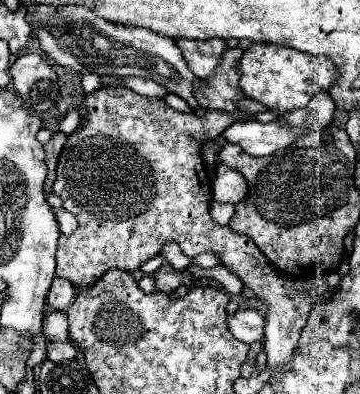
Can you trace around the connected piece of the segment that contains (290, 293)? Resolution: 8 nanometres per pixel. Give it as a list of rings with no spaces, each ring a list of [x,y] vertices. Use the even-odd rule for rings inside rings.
[[[102,87],[102,89],[94,91],[94,93],[88,93],[88,95],[84,97],[84,103],[80,105],[80,111],[82,111],[82,121],[80,121],[78,129],[68,137],[68,141],[66,141],[62,153],[60,153],[60,161],[58,161],[58,169],[56,169],[58,177],[56,177],[56,181],[54,181],[54,193],[64,201],[64,209],[70,211],[70,213],[78,219],[78,223],[80,223],[80,227],[74,231],[74,235],[68,235],[68,237],[66,237],[66,235],[60,235],[60,239],[58,239],[58,253],[56,253],[56,263],[58,263],[58,265],[56,265],[56,273],[58,273],[58,277],[68,279],[68,281],[70,281],[72,285],[76,285],[76,287],[88,287],[88,285],[94,285],[94,283],[100,279],[100,275],[104,275],[104,273],[110,271],[110,269],[136,271],[144,261],[156,257],[166,241],[176,241],[176,243],[182,247],[182,253],[186,253],[186,255],[190,255],[190,257],[196,257],[196,255],[200,255],[200,253],[204,253],[204,251],[212,251],[212,253],[218,255],[220,263],[222,263],[226,269],[230,269],[246,287],[250,287],[250,289],[258,295],[258,299],[266,305],[264,349],[266,349],[266,355],[268,355],[268,365],[270,365],[270,369],[276,371],[280,365],[288,363],[288,361],[292,359],[292,353],[294,353],[296,343],[298,343],[298,339],[300,339],[300,331],[304,329],[308,315],[316,309],[316,305],[320,305],[320,303],[326,301],[326,295],[328,295],[328,293],[336,291],[338,287],[330,287],[330,285],[324,283],[324,281],[300,281],[300,279],[298,279],[298,281],[292,281],[290,277],[280,277],[280,275],[276,273],[276,269],[268,263],[268,259],[266,259],[266,257],[258,251],[258,247],[252,243],[252,239],[248,239],[246,235],[238,235],[238,233],[232,231],[230,227],[222,227],[222,225],[218,225],[218,223],[212,221],[212,217],[210,217],[210,213],[208,213],[208,207],[210,207],[210,201],[212,201],[212,195],[210,195],[210,193],[212,193],[212,191],[210,191],[212,183],[210,183],[210,177],[208,177],[208,173],[206,173],[204,161],[200,159],[200,145],[202,145],[202,139],[204,139],[204,137],[216,139],[216,137],[224,131],[224,127],[230,127],[230,123],[234,121],[232,115],[224,115],[224,111],[206,111],[204,117],[198,117],[198,115],[194,115],[194,113],[178,113],[178,111],[174,111],[172,107],[168,107],[168,105],[164,103],[164,99],[158,99],[158,97],[142,97],[142,95],[138,95],[138,93],[134,93],[134,91],[126,89],[126,87]]]

